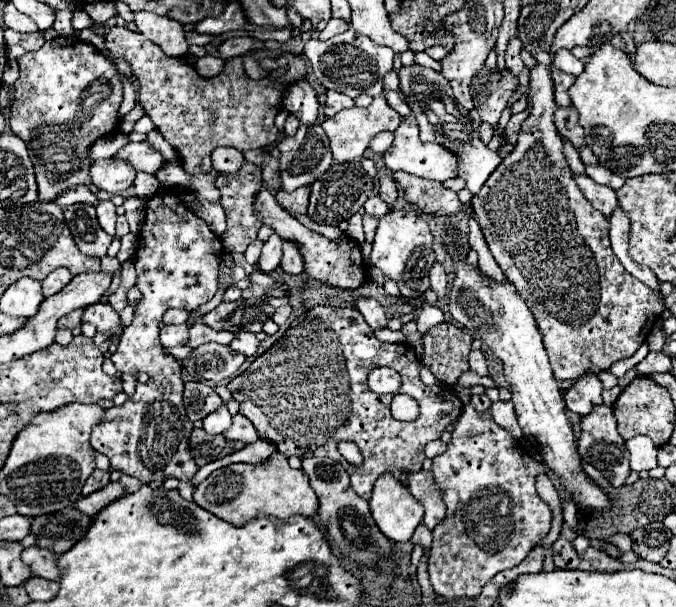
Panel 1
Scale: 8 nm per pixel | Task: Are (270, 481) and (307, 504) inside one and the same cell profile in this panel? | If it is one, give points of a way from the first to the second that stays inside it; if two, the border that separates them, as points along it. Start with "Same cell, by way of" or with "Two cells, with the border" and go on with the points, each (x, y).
Same cell, by way of (288, 496)

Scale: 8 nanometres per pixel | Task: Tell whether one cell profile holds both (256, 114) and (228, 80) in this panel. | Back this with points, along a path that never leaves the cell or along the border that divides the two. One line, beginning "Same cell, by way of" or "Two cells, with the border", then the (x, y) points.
Same cell, by way of (253, 109)

